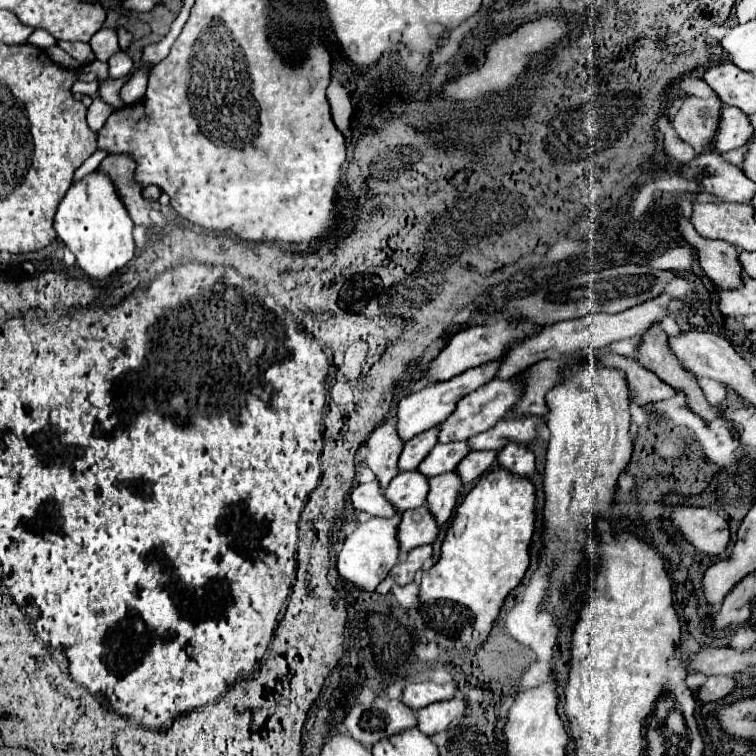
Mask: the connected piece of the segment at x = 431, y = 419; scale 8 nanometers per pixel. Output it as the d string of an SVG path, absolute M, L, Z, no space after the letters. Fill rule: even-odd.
M497 360L485 364L485 366L479 366L479 368L473 368L473 370L467 370L465 374L459 374L457 378L451 378L449 382L439 382L439 384L433 384L433 386L427 386L407 398L403 398L399 402L399 408L397 408L397 436L401 438L401 442L407 442L411 440L413 436L437 426L437 422L443 422L451 412L453 412L453 406L457 406L457 402L477 390L479 386L483 386L485 382L489 382L493 378L493 370L497 370Z

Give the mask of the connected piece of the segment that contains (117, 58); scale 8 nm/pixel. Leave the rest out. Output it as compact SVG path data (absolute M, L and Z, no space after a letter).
M123 50L115 52L115 54L107 60L107 64L109 64L109 78L123 78L125 74L129 74L129 70L133 67L131 58L129 58L127 52L123 52Z

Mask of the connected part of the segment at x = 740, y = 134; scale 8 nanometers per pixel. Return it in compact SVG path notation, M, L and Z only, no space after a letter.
M721 106L721 114L719 114L719 126L717 132L713 136L713 144L711 148L719 154L735 150L739 146L745 144L745 138L749 138L749 116L741 114L741 110L733 108L733 106Z

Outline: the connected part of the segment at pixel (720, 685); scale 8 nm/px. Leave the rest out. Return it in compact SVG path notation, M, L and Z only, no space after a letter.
M709 676L707 682L699 688L699 700L701 700L701 702L717 702L717 700L733 694L737 686L739 686L739 684L737 684L735 678Z

